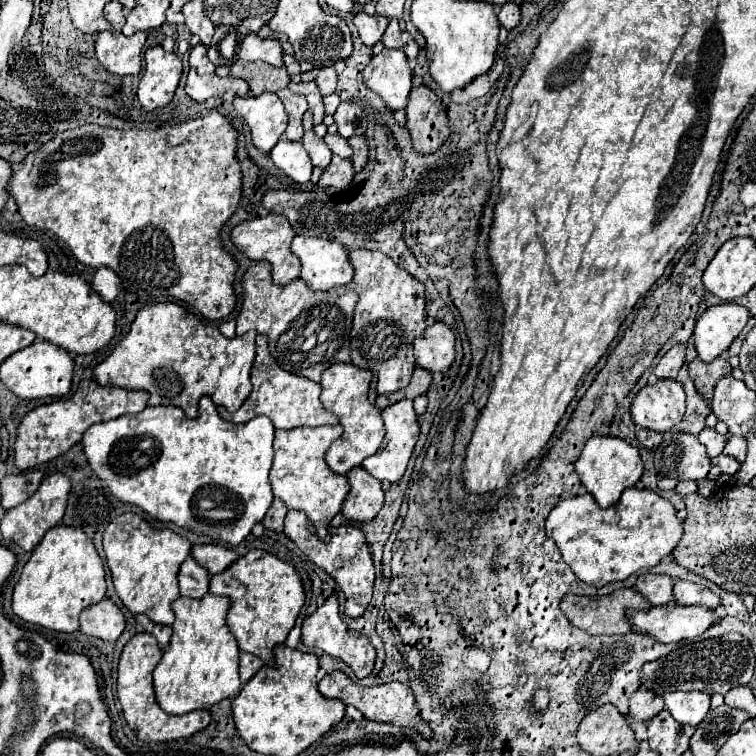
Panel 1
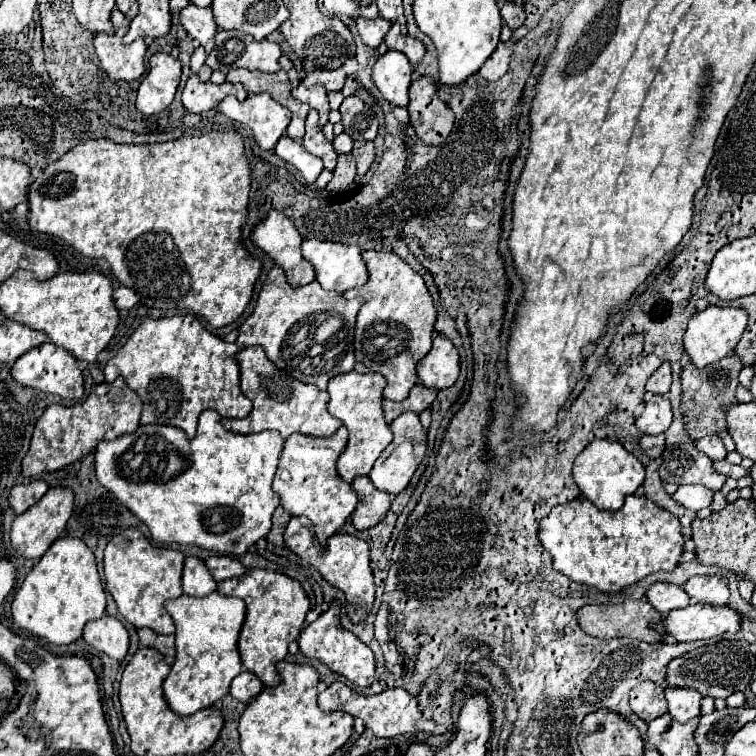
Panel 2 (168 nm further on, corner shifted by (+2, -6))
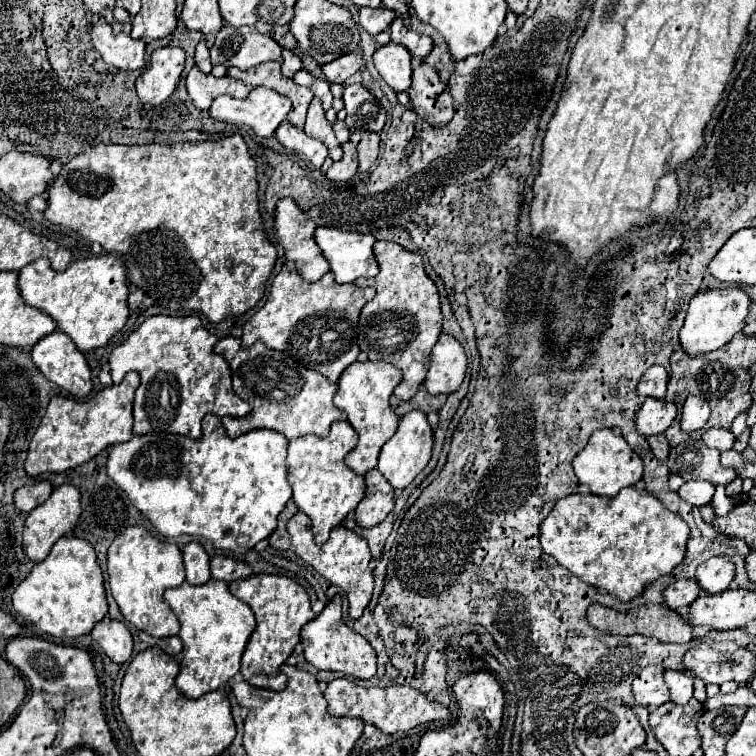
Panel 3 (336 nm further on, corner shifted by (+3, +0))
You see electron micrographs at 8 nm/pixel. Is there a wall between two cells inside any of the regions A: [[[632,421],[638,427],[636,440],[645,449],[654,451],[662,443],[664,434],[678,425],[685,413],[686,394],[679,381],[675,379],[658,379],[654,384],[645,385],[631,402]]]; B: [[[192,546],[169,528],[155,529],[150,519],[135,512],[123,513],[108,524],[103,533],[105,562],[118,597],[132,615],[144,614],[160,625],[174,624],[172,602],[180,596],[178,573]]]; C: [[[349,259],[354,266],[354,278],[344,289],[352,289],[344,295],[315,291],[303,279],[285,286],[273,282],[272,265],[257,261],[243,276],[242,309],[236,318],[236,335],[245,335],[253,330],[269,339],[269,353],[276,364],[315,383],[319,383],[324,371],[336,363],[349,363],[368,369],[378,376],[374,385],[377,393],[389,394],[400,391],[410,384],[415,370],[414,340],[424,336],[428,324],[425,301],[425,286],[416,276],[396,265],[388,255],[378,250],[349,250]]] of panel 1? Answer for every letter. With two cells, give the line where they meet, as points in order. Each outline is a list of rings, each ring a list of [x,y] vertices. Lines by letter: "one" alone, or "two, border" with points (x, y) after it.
A: two, border (638, 428), (647, 427), (663, 434)
B: one
C: two, border (352, 291), (358, 297), (352, 312), (349, 332), (351, 361)

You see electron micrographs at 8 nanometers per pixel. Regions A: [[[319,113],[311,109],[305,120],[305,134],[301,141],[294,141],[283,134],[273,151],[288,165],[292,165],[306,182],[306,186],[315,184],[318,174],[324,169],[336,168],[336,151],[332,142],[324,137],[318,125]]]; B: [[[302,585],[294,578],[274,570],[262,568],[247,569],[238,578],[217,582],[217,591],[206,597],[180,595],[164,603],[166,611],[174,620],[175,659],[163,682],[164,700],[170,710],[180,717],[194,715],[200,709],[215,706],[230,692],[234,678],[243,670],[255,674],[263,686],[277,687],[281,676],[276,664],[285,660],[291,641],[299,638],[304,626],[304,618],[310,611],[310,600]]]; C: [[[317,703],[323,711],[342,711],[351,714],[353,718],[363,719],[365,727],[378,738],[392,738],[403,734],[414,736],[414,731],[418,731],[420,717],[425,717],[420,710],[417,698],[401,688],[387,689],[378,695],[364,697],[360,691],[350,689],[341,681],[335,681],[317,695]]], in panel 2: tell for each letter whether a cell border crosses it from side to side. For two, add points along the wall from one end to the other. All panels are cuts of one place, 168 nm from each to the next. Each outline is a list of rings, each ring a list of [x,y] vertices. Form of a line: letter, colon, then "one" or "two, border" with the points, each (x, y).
A: two, border (301, 141), (303, 148), (307, 152), (314, 154), (324, 168)
B: two, border (216, 592), (237, 596), (245, 605), (244, 618), (237, 638), (237, 651), (243, 669)
C: one

